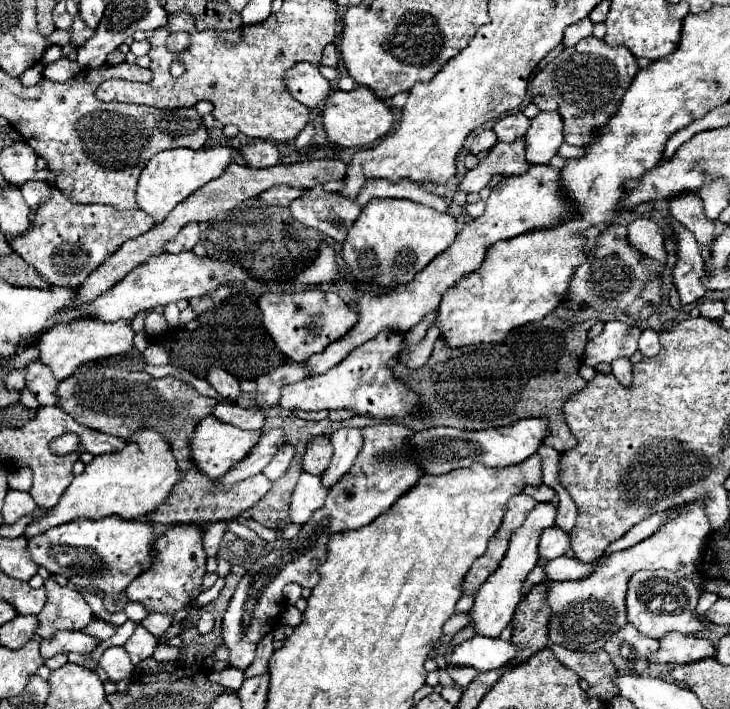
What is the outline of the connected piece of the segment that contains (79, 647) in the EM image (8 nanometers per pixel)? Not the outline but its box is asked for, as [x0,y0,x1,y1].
[40,631,98,661]

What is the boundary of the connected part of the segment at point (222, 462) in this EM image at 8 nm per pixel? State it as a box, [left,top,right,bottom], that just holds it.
[190,415,262,479]

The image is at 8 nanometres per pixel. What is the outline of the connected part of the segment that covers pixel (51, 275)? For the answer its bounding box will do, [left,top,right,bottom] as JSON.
[10,187,154,287]

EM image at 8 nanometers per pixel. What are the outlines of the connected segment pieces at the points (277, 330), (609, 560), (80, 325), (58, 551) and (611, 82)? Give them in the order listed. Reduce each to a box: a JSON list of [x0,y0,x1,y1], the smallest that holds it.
[[258,289,358,361],[546,501,710,653],[36,319,134,381],[28,517,158,597],[532,37,638,147]]

